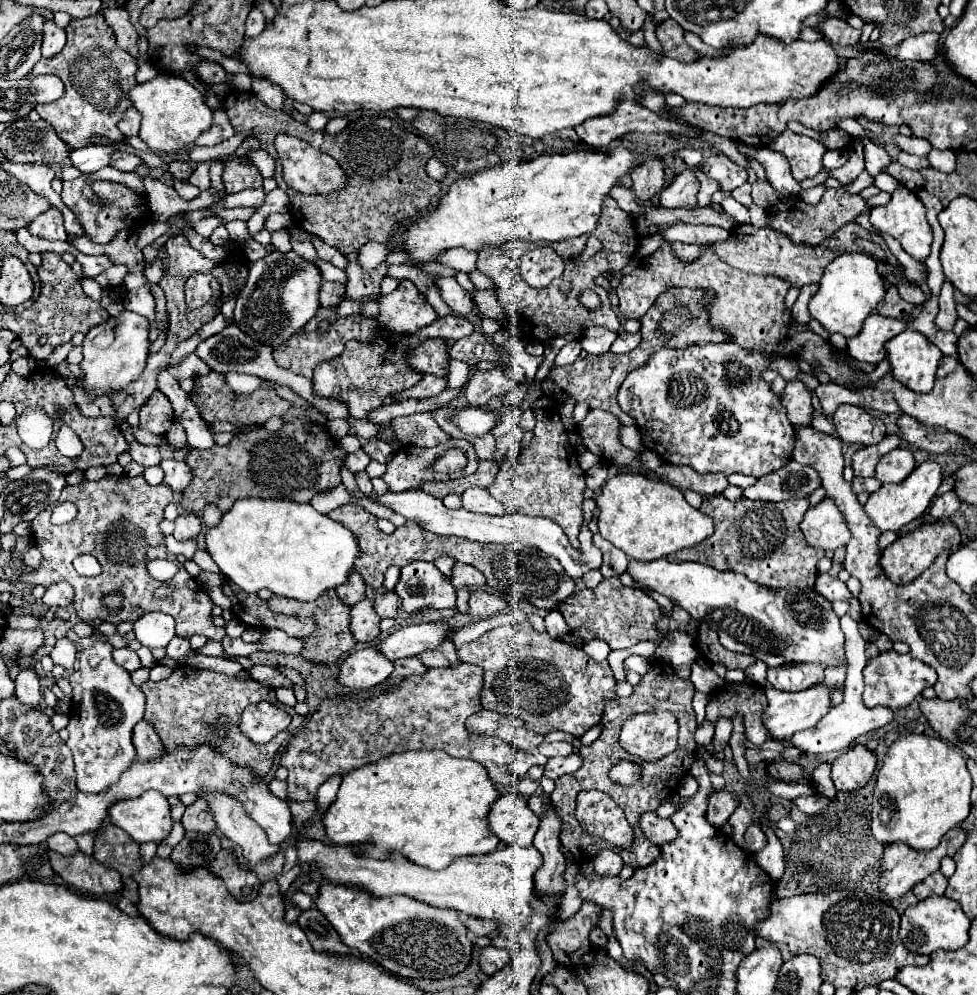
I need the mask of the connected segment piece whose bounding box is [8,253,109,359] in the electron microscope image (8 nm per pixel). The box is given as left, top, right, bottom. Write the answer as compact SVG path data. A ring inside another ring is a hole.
M43 253L41 255L41 265L39 265L39 269L43 269L43 271L39 271L39 277L41 277L41 295L39 295L39 299L35 299L35 302L33 303L33 307L31 306L28 309L25 309L22 312L8 312L8 313L17 313L19 315L19 327L17 327L17 331L13 331L17 334L17 339L20 341L20 343L23 343L29 351L31 351L31 355L35 357L35 359L45 359L57 345L61 345L61 343L65 343L65 341L71 341L71 337L75 335L75 333L87 333L91 327L97 327L99 323L105 323L107 319L109 319L109 313L99 305L99 303L95 303L95 301L91 301L85 293L83 293L83 289L81 289L81 279L73 273L73 269L61 259L61 255L57 255L57 253ZM41 337L45 337L45 345L39 345L39 339Z

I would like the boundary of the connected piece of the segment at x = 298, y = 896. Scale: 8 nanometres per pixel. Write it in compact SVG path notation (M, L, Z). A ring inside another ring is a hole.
M298 891L293 895L291 905L293 905L293 907L297 907L297 909L301 909L301 911L305 911L305 909L311 909L315 903L313 903L311 896L303 893L302 891Z

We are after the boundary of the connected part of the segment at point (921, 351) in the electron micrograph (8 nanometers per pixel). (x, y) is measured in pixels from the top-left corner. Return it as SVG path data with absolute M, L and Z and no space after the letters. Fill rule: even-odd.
M903 331L885 343L891 375L911 391L927 393L933 389L941 351L917 331Z

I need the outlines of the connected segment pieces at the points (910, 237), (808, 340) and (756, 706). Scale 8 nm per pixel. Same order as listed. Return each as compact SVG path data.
M905 185L895 189L891 193L891 201L887 205L871 209L871 225L879 231L893 235L901 243L905 253L909 253L913 259L917 259L917 261L927 259L929 249L931 249L931 241L933 241L933 233L931 233L931 227L925 219L925 205L915 195L915 191L909 191Z
M665 241L653 255L641 259L641 265L635 267L629 275L621 277L623 281L617 287L619 295L619 313L625 319L641 319L647 309L653 305L655 297L671 287L691 287L691 289L711 289L717 293L711 307L711 323L723 327L731 333L731 341L753 349L759 353L781 355L789 359L805 359L807 363L819 361L821 369L829 373L831 381L847 383L859 371L847 365L835 363L835 349L829 341L811 333L807 325L797 323L789 311L783 307L783 299L789 291L789 283L779 277L761 277L745 271L737 271L713 257L713 253L703 253L699 261L691 265L683 265L683 261L673 259L669 253L669 243Z
M737 683L735 689L731 689L731 685L723 685L711 693L711 699L705 707L705 721L715 725L723 717L733 719L735 715L743 715L745 739L753 745L763 745L767 741L765 727L761 725L765 705L767 699L761 685Z

